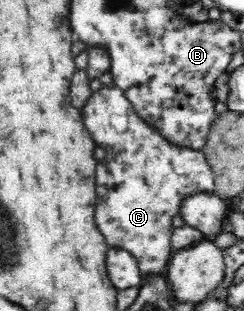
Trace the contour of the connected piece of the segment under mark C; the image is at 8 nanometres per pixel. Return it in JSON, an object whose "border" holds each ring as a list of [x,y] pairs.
{"border":[[[113,85],[103,86],[88,98],[88,103],[82,108],[82,120],[89,136],[95,141],[95,146],[105,149],[105,156],[98,161],[95,172],[95,226],[105,237],[108,249],[125,250],[135,258],[142,283],[149,276],[159,276],[165,273],[173,254],[171,235],[173,218],[180,215],[180,210],[187,198],[197,193],[213,193],[214,174],[202,150],[186,149],[173,145],[155,131],[133,109],[125,92]]]}

